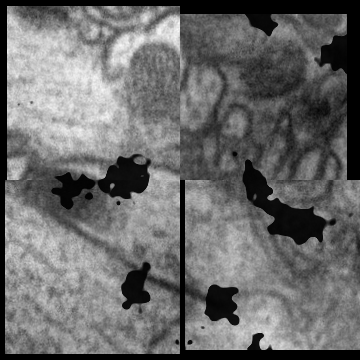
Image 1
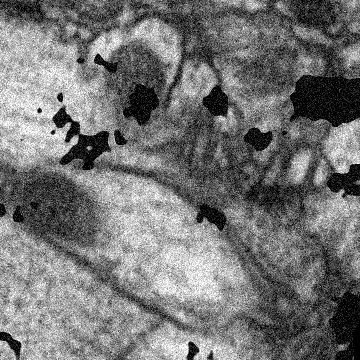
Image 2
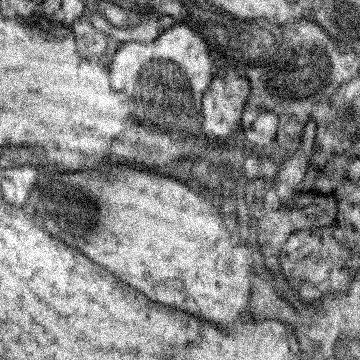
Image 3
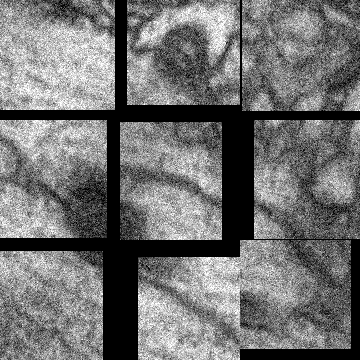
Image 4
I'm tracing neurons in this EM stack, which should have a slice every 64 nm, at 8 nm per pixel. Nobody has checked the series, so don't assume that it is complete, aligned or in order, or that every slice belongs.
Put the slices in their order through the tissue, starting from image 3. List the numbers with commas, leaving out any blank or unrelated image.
3, 1, 2, 4

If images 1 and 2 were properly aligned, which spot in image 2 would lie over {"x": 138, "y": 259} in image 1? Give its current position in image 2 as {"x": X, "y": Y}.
{"x": 107, "y": 273}

